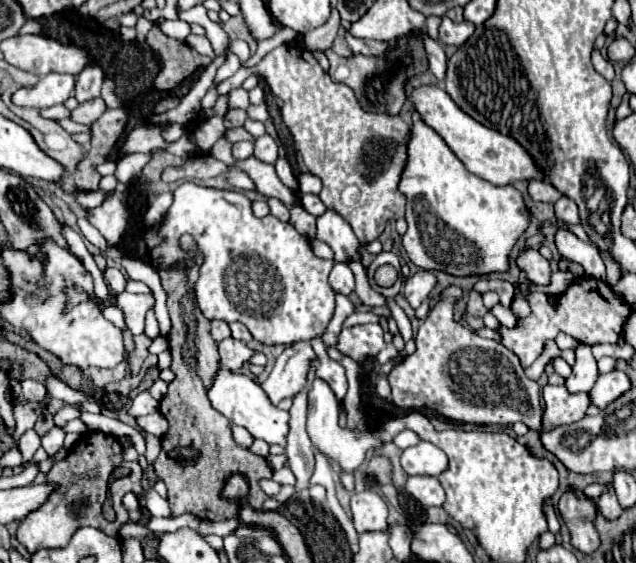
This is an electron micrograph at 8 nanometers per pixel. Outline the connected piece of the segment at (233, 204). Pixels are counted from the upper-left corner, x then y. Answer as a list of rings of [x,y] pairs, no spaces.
[[[186,181],[174,191],[174,201],[164,213],[162,221],[144,229],[140,235],[134,235],[134,211],[126,199],[126,193],[120,195],[116,191],[108,191],[102,205],[86,209],[86,219],[102,233],[108,245],[118,247],[126,239],[130,245],[136,245],[134,257],[156,269],[158,265],[164,269],[180,269],[180,257],[184,257],[180,255],[180,235],[194,235],[198,247],[206,255],[206,261],[200,267],[200,279],[194,285],[196,303],[206,319],[224,319],[228,323],[240,321],[264,345],[292,345],[296,341],[310,341],[312,337],[322,337],[326,333],[326,327],[334,315],[334,293],[328,285],[328,275],[334,267],[334,261],[316,257],[312,253],[310,239],[298,233],[292,223],[284,223],[274,215],[266,215],[264,219],[254,217],[250,207],[252,203],[244,193],[200,187],[192,181]]]

